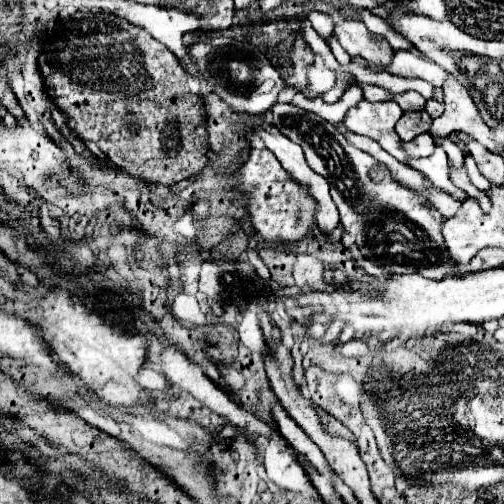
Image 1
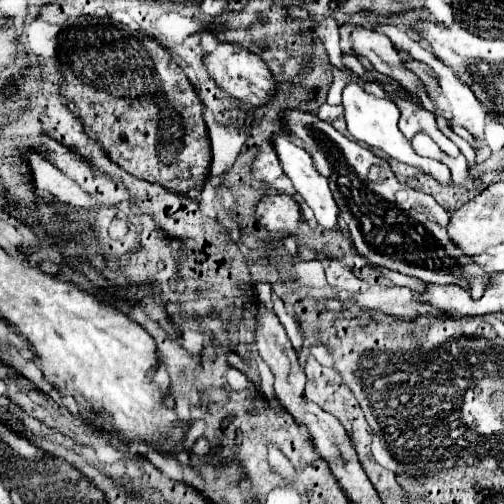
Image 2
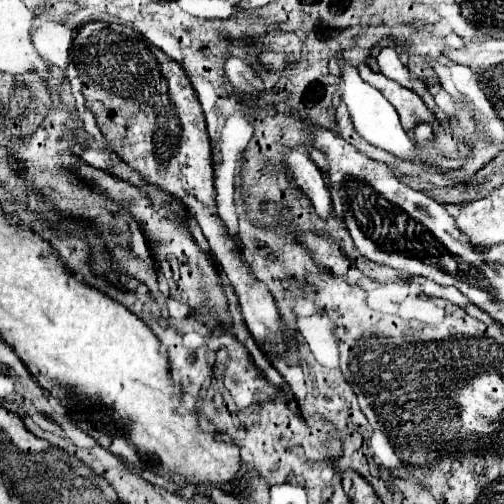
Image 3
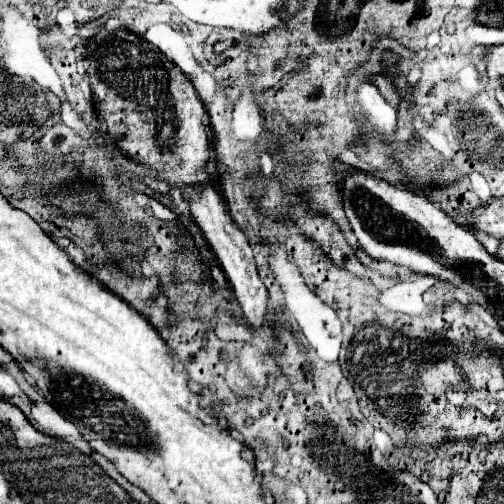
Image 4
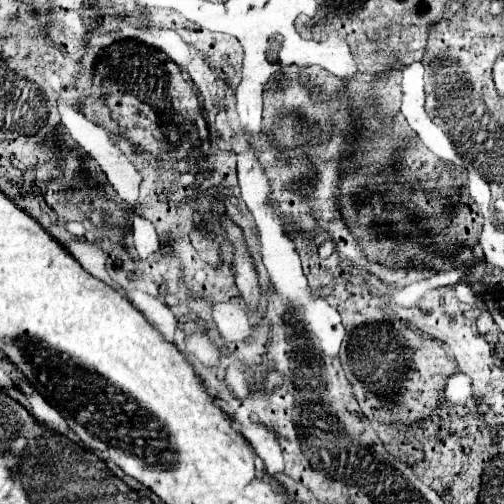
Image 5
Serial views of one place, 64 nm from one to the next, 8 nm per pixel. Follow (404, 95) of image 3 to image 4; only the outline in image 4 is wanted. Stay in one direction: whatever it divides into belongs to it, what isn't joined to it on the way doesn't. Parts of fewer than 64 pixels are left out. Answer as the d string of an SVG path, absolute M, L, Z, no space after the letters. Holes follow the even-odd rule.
M374 76L374 84L378 84L382 96L384 96L392 106L396 106L396 104L400 102L400 98L398 98L398 94L396 94L392 82L390 82L386 76Z

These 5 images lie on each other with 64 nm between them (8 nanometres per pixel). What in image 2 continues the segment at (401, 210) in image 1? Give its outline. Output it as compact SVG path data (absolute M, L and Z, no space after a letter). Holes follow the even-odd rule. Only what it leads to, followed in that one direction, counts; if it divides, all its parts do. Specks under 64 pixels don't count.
M286 110L282 112L282 118L290 140L308 150L320 174L328 178L334 200L342 210L342 220L346 222L360 256L376 266L416 276L424 282L458 284L460 288L470 286L472 298L482 298L492 274L478 266L474 256L464 254L452 242L448 236L448 210L444 210L430 194L402 184L384 158L378 158L370 150L348 140L318 116Z

